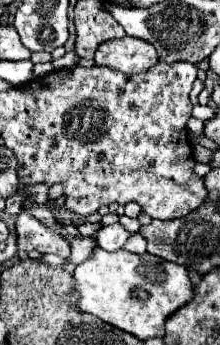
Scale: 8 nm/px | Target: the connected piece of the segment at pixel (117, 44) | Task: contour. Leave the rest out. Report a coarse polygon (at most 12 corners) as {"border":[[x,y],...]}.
{"border":[[135,37],[97,47],[95,65],[127,75],[159,63],[151,43]]}

